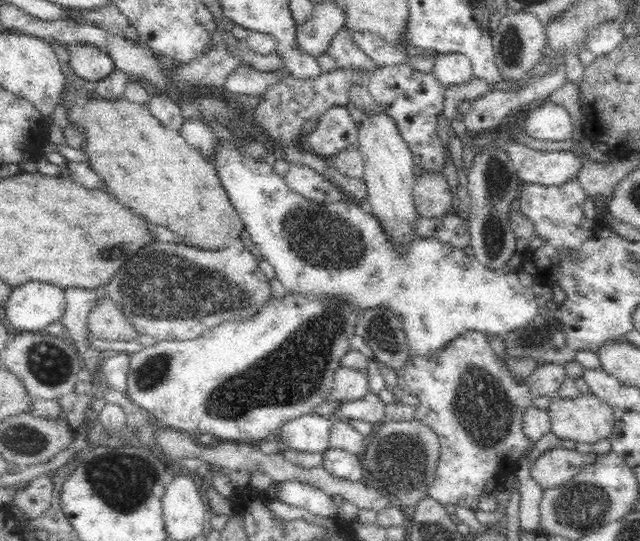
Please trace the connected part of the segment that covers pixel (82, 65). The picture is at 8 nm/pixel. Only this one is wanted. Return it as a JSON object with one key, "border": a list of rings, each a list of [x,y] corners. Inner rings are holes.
{"border":[[[69,45],[69,66],[71,72],[82,80],[100,82],[117,70],[115,62],[106,52],[91,45]]]}

